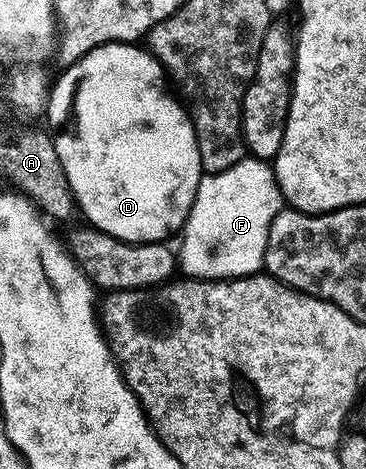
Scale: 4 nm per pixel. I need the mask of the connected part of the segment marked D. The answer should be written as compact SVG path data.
M104 43L99 48L91 49L79 61L68 64L49 95L49 123L53 127L61 127L61 132L52 136L55 153L59 153L59 165L63 165L63 173L67 173L67 181L71 185L71 193L80 214L89 218L88 226L124 243L160 243L168 240L168 235L176 236L179 229L184 227L186 214L193 204L194 190L201 184L203 172L199 161L199 149L193 142L193 127L187 121L184 106L179 105L176 98L169 99L168 93L161 91L160 85L157 84L161 75L163 79L161 63L154 59L152 51L137 49L137 43Z

